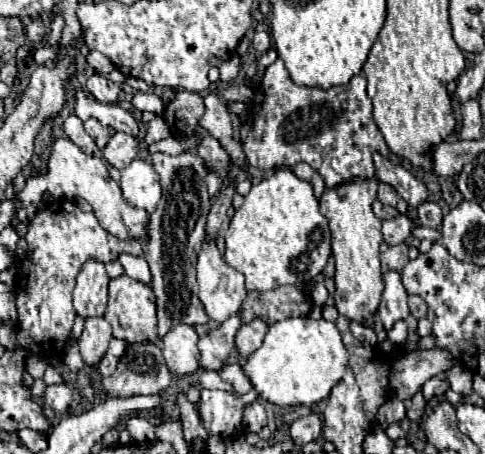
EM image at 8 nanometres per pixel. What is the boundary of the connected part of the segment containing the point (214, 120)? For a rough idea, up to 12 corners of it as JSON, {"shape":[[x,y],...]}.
{"shape":[[205,96],[199,124],[221,142],[231,162],[245,170],[247,156],[235,138],[227,106]]}

